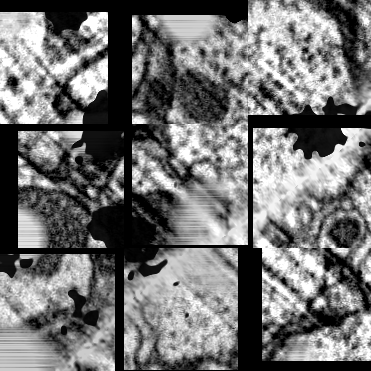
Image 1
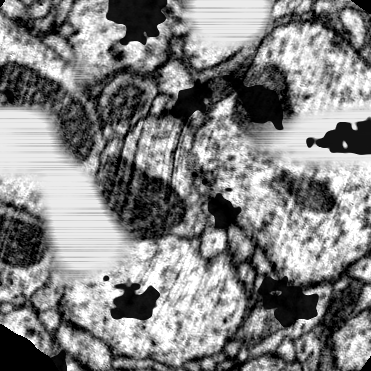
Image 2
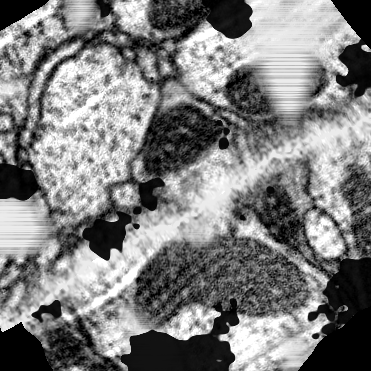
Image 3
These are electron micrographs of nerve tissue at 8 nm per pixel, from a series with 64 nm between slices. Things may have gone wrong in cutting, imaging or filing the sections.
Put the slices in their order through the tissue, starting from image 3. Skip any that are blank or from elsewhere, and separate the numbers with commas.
3, 2, 1

